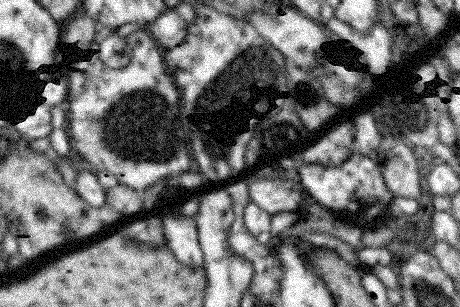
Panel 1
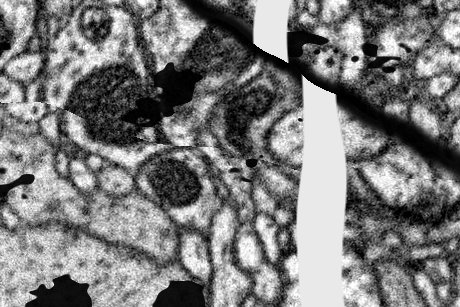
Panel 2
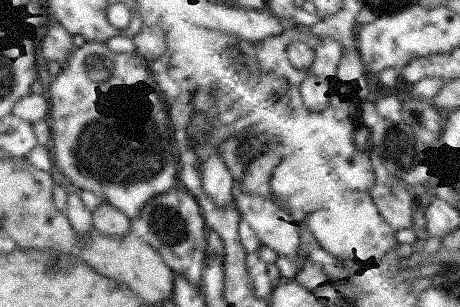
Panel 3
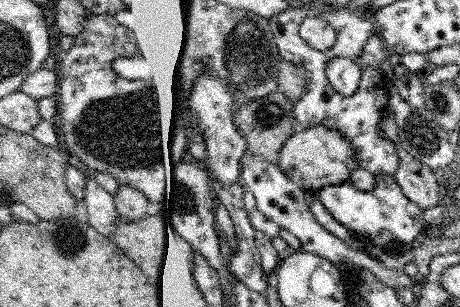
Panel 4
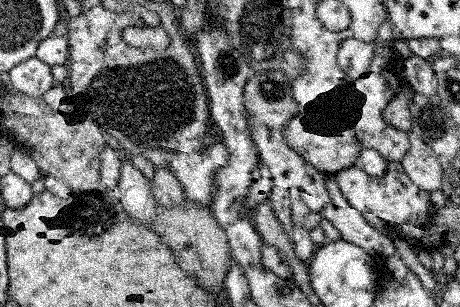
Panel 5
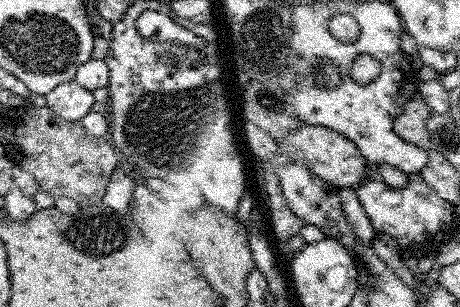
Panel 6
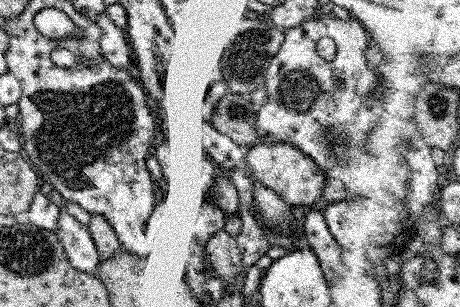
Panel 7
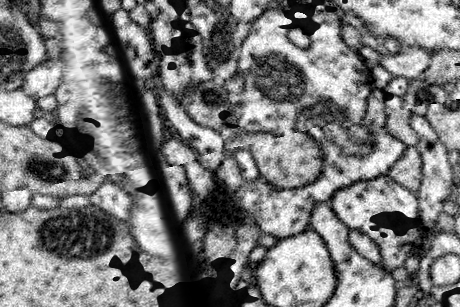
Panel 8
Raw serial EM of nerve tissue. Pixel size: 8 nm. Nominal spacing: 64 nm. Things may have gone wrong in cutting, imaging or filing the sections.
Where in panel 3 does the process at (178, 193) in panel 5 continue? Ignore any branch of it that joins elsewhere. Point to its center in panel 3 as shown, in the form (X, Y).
(107, 218)

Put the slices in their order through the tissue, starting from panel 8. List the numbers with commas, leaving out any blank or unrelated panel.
8, 7, 6, 5, 4, 3, 2, 1

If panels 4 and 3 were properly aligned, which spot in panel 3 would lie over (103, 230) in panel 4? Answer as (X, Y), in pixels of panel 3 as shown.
(86, 254)

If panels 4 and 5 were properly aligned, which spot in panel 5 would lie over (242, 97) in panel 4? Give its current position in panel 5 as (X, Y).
(249, 77)

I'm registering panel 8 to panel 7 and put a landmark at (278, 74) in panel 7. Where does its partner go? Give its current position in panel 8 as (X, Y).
(251, 63)

